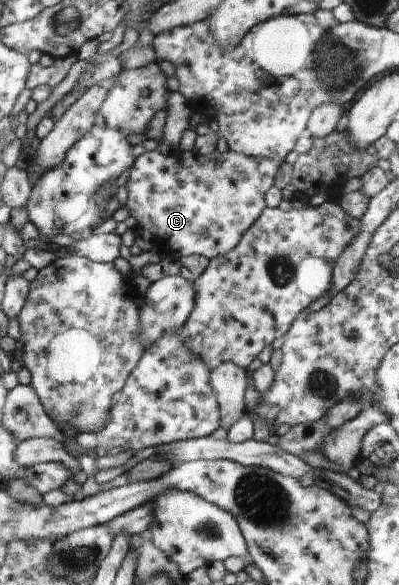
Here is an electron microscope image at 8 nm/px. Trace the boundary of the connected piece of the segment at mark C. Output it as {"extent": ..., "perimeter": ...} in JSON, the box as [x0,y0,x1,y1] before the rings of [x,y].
{"extent":[125,149,281,260],"perimeter":[[[230,149],[222,153],[214,150],[210,155],[194,151],[190,157],[186,153],[182,155],[180,150],[166,155],[158,150],[146,150],[130,168],[125,185],[130,216],[136,219],[140,233],[146,229],[156,238],[164,239],[175,257],[199,255],[211,260],[219,255],[225,256],[238,245],[244,232],[264,211],[266,192],[274,185],[281,163],[274,158],[247,156]]]}

